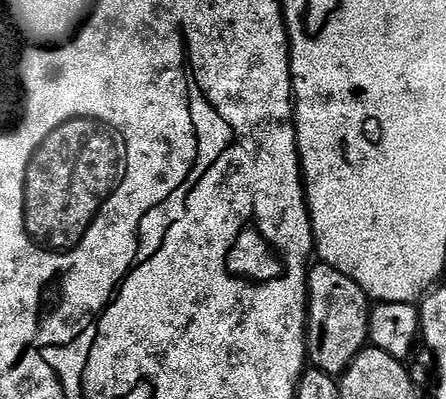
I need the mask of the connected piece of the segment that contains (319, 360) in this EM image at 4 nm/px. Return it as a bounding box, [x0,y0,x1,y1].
[304,261,369,377]

